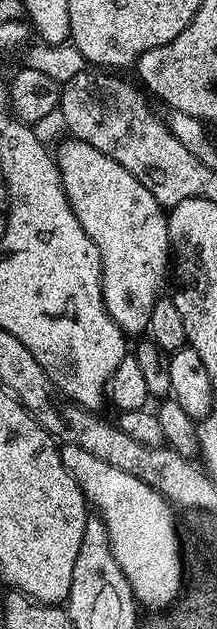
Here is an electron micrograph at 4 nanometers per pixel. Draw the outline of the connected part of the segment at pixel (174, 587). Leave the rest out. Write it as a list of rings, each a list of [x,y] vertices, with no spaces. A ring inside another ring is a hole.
[[[63,444],[60,447],[62,465],[66,465],[74,481],[80,486],[80,492],[93,508],[98,510],[98,518],[106,525],[110,537],[110,549],[130,585],[137,604],[150,609],[165,609],[172,606],[182,594],[185,582],[184,564],[180,553],[178,523],[172,514],[174,508],[164,496],[146,481],[114,469],[107,461],[78,449],[78,445]]]

